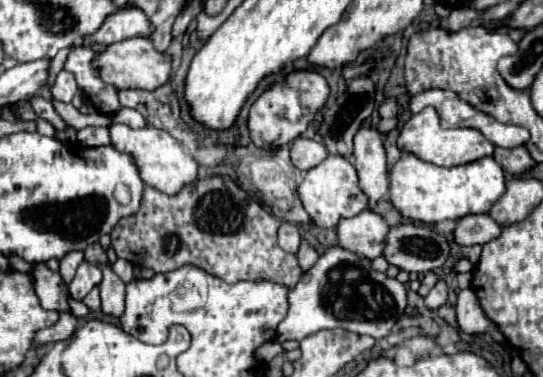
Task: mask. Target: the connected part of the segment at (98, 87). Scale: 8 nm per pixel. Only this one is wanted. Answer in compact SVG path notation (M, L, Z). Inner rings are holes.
M76 47L70 51L64 69L76 75L76 83L82 89L86 103L90 103L98 113L112 117L122 107L118 101L118 89L112 85L106 85L100 79L98 65L94 65L94 57L96 53L92 49Z

